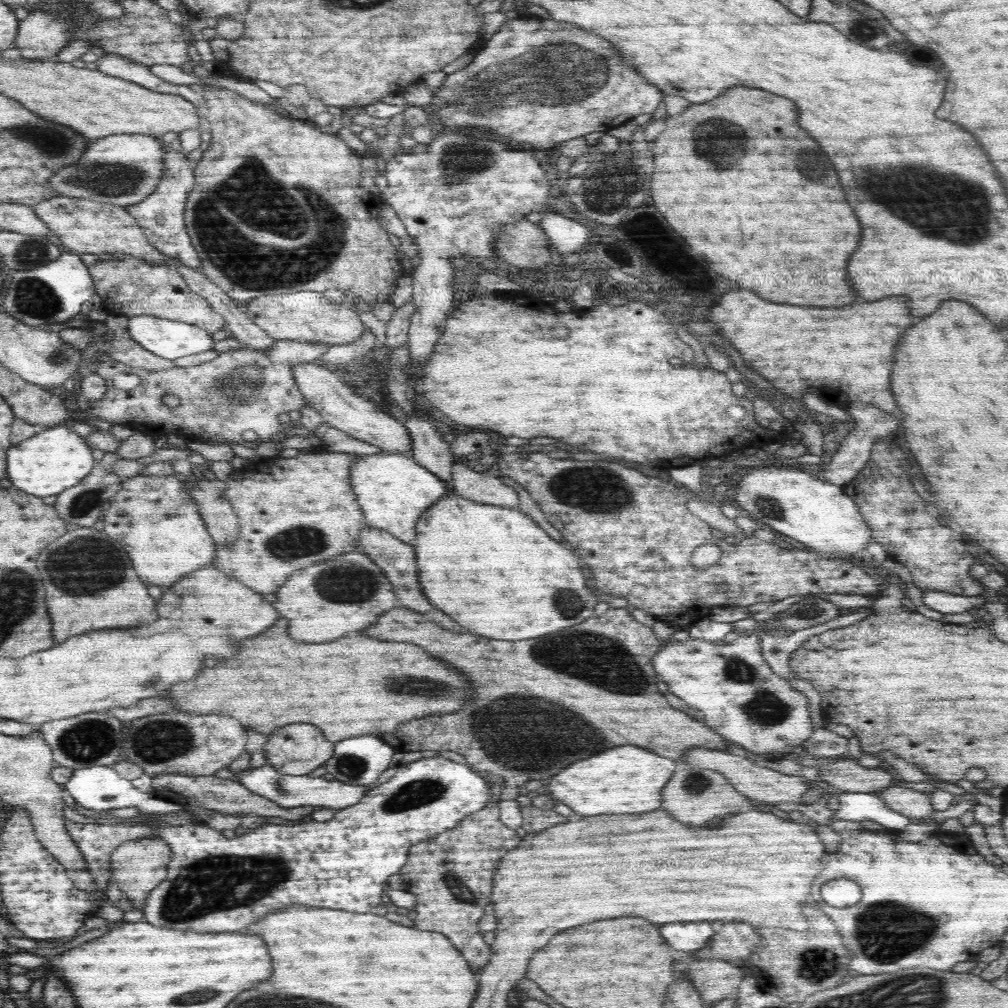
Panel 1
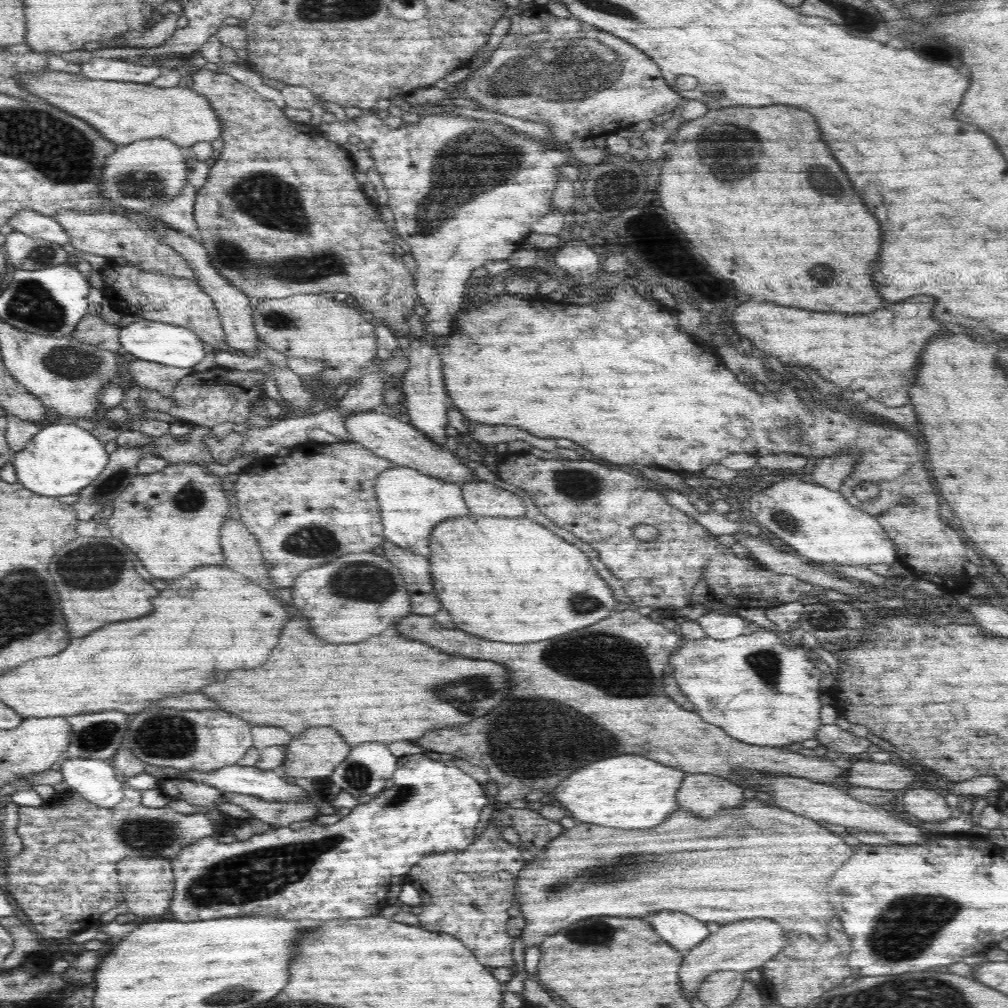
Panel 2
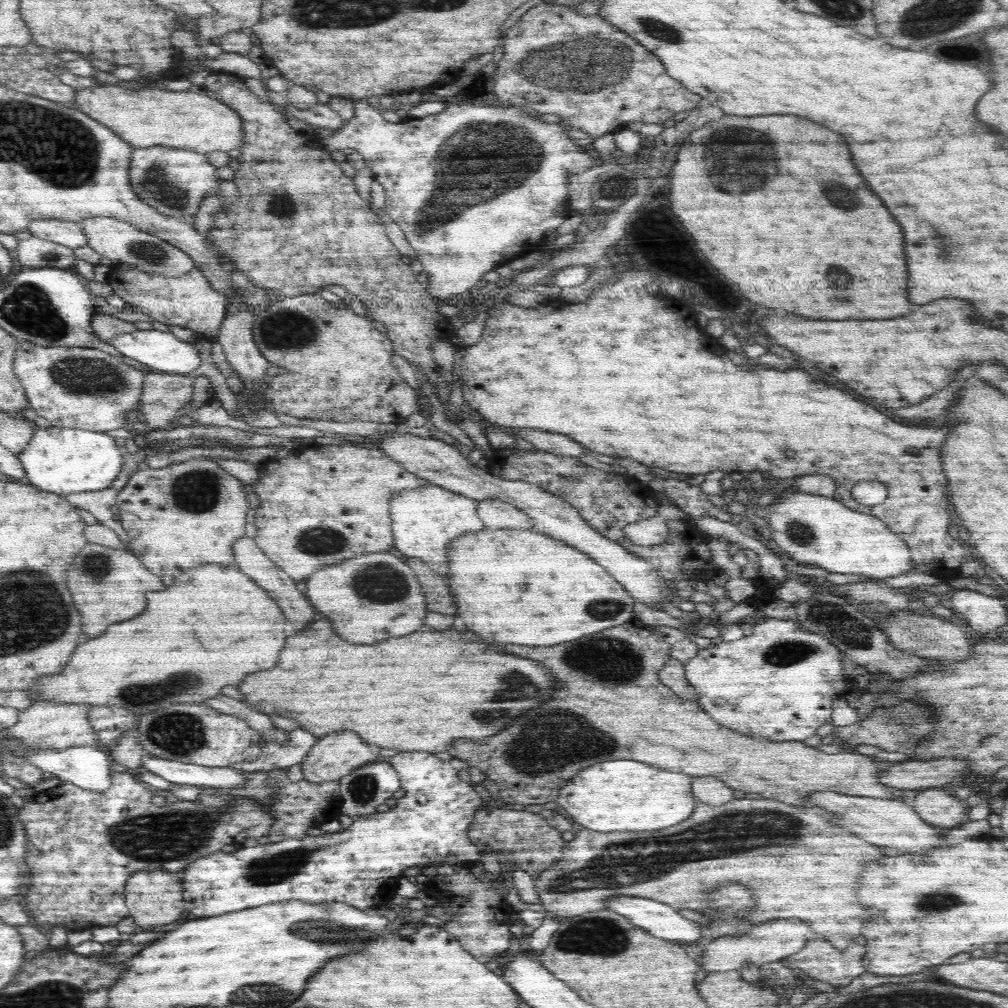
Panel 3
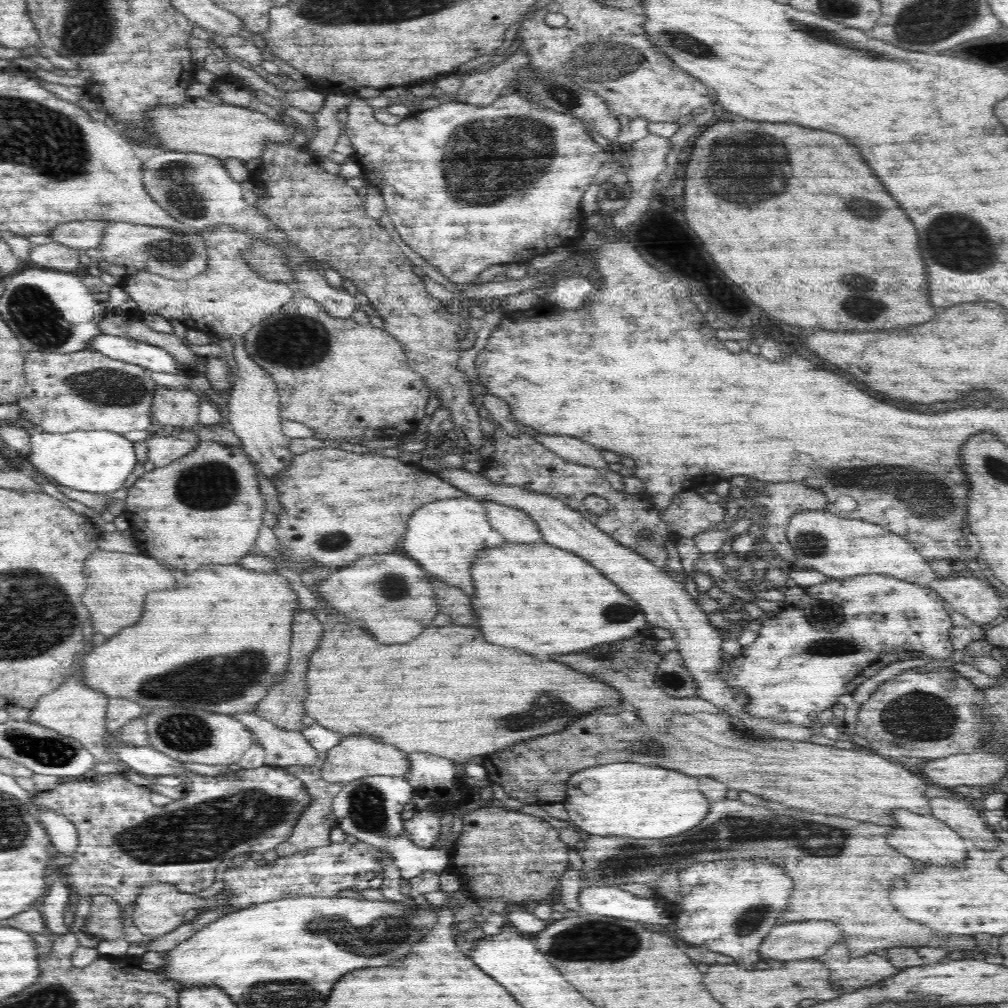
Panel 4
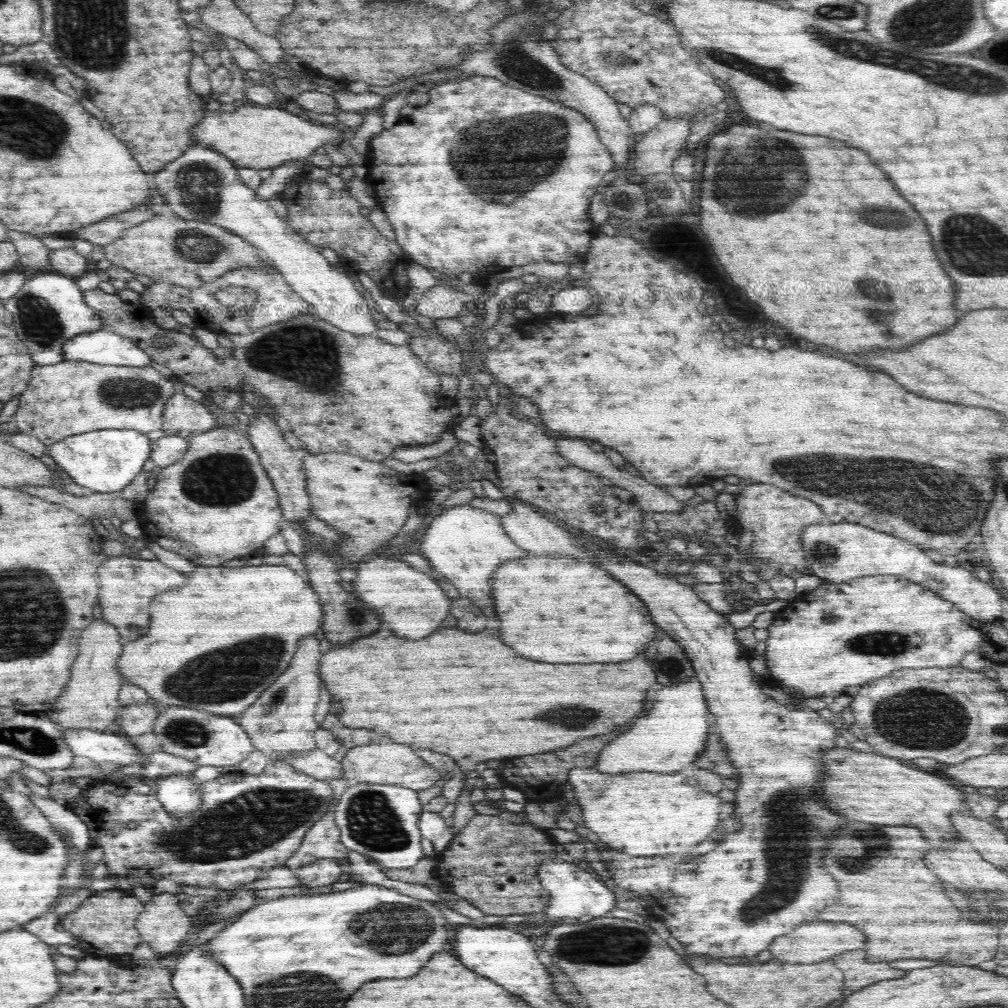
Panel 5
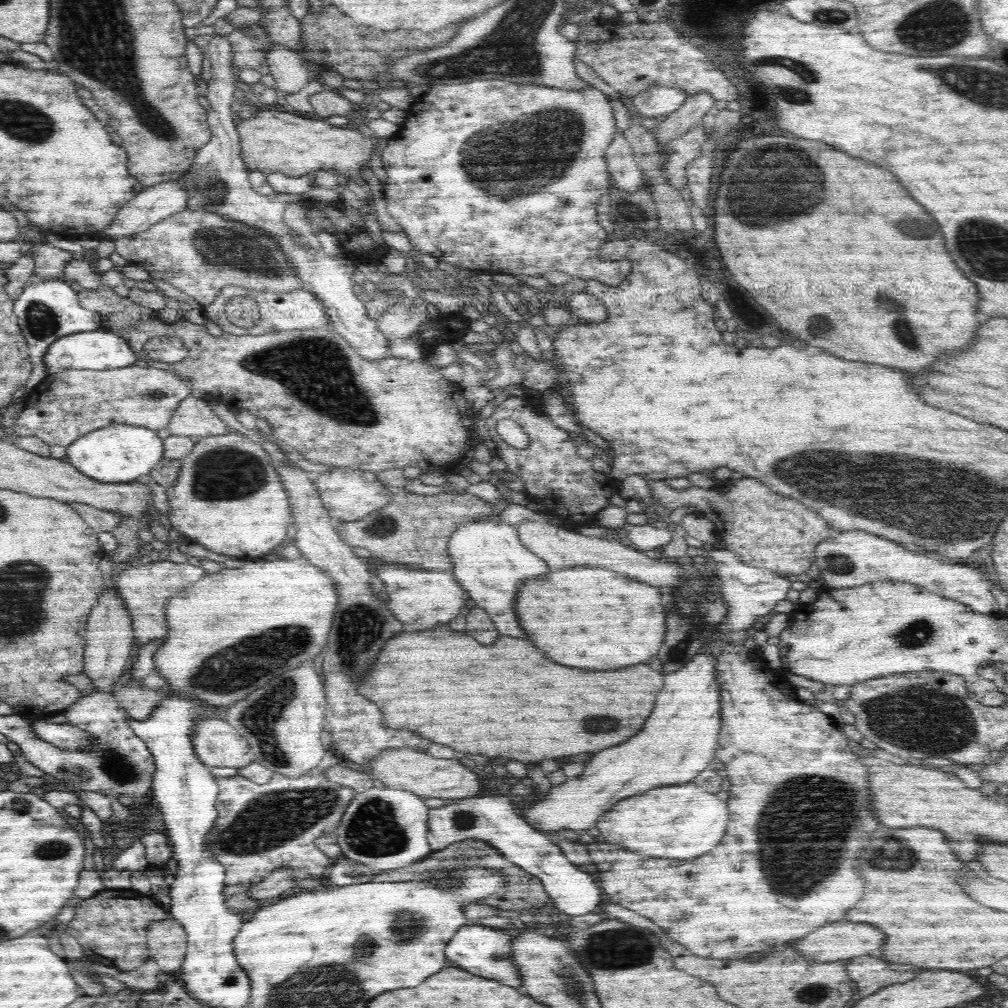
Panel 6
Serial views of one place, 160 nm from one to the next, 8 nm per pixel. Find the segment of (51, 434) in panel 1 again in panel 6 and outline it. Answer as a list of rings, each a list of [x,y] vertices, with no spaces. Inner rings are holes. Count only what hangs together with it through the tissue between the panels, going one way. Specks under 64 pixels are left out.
[[[111,424],[74,440],[67,446],[65,460],[94,480],[121,483],[149,476],[149,472],[158,466],[163,456],[164,445],[156,431],[140,425]]]

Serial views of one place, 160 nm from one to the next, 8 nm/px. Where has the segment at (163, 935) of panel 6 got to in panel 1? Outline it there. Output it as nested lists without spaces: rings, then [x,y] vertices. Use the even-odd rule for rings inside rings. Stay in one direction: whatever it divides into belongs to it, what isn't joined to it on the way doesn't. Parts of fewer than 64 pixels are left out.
[[[144,838],[144,840],[130,840],[120,844],[111,856],[113,876],[116,879],[118,889],[126,894],[131,902],[138,908],[142,908],[146,898],[160,882],[166,880],[168,864],[172,858],[172,849],[160,838]]]

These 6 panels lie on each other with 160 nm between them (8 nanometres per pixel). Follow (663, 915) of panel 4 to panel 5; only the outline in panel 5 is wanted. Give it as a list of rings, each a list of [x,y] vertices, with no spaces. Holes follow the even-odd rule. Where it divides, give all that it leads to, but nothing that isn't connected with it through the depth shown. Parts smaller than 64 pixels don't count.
[[[563,855],[553,859],[544,859],[537,866],[537,877],[542,888],[550,893],[549,905],[543,911],[550,918],[566,918],[566,916],[580,918],[584,914],[604,916],[616,906],[615,894],[608,889],[605,882],[580,869],[574,862],[566,862]]]

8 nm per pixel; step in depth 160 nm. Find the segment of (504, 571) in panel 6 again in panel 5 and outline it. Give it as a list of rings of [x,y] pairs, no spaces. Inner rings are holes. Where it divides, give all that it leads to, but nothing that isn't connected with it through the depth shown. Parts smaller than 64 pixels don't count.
[[[469,504],[454,506],[435,516],[421,538],[419,550],[433,570],[453,584],[461,596],[469,598],[479,609],[482,608],[481,611],[488,618],[496,618],[492,597],[494,570],[504,562],[529,556],[529,553],[520,548],[504,531],[498,515]]]

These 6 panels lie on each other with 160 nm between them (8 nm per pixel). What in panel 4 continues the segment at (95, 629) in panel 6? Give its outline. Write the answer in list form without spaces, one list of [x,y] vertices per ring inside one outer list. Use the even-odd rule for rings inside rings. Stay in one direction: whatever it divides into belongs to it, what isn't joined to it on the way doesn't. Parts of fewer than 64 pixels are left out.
[[[82,668],[72,677],[68,677],[56,690],[41,696],[36,706],[30,709],[30,721],[54,730],[64,736],[76,739],[84,745],[84,749],[94,754],[98,763],[110,763],[115,759],[108,752],[104,736],[106,730],[106,708],[109,698],[94,687],[88,687],[82,679]]]

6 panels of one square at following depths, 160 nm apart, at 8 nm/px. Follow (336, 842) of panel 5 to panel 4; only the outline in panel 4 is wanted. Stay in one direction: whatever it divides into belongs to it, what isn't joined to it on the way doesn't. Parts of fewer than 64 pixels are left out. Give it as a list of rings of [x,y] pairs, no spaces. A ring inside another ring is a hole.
[[[290,766],[284,768],[288,772],[291,772],[293,776],[300,778],[305,788],[312,797],[312,802],[308,806],[306,812],[296,824],[294,830],[292,830],[290,838],[286,838],[286,842],[282,842],[282,846],[278,846],[275,852],[278,852],[278,856],[292,856],[292,854],[298,854],[302,850],[308,850],[308,848],[316,848],[320,846],[328,846],[332,844],[330,841],[330,832],[337,827],[337,820],[334,813],[332,813],[332,803],[335,796],[344,789],[344,783],[330,783],[324,780],[321,774],[321,768],[317,766],[312,767],[298,767]]]

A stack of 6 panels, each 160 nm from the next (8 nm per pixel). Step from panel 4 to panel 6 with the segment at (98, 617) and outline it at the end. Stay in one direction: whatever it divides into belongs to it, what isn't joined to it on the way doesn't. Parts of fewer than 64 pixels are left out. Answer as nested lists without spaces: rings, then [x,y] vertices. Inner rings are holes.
[[[169,560],[154,561],[139,567],[129,565],[120,574],[116,573],[113,576],[114,587],[130,611],[132,627],[134,627],[134,643],[143,646],[151,640],[164,639],[164,636],[168,634],[166,615],[164,615],[166,600],[176,596],[178,592],[188,588],[190,584],[200,580],[202,576],[206,576],[206,570],[201,566],[173,563]]]

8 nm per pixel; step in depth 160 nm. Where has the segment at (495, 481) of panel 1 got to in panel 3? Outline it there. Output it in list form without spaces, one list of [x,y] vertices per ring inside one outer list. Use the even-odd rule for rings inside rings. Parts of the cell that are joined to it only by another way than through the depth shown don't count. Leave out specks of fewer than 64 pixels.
[[[486,498],[478,501],[477,515],[487,528],[521,528],[532,529],[532,521],[528,515],[501,500]]]

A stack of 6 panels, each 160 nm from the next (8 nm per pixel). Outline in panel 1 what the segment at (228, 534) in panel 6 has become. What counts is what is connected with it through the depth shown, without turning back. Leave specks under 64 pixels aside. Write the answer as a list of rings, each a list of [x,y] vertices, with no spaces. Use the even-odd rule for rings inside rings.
[[[178,476],[125,478],[120,492],[107,505],[102,520],[103,531],[122,543],[136,575],[144,584],[170,586],[182,576],[212,566],[216,556],[217,548],[202,521],[200,507]]]

